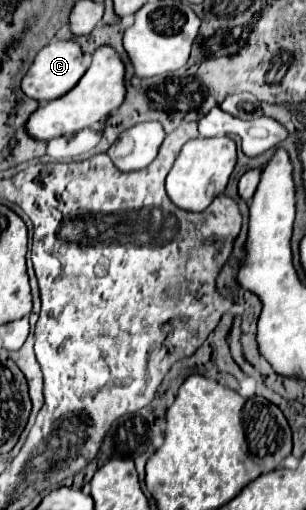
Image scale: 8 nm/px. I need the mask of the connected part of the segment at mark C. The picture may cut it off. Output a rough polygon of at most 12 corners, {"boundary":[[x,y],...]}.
{"boundary":[[73,40],[49,42],[21,80],[21,90],[49,102],[85,74]]}

